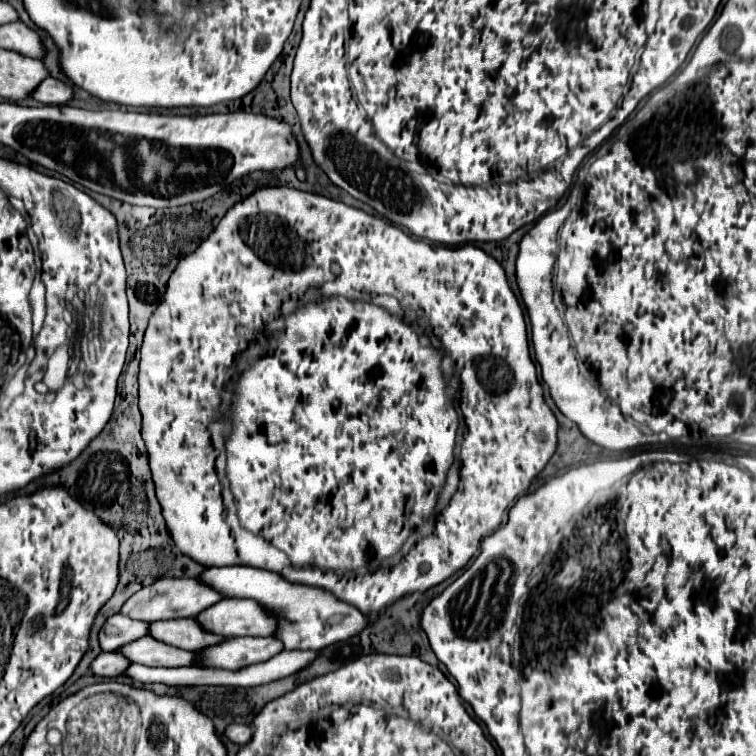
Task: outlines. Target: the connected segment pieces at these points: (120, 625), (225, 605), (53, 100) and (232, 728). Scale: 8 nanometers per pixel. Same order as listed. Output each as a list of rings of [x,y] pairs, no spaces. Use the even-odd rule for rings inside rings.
[[[113,614],[105,620],[103,630],[99,632],[99,646],[105,652],[117,650],[119,646],[133,642],[141,636],[147,636],[147,622],[139,622],[139,620],[131,620],[123,614]]]
[[[221,600],[215,608],[199,612],[195,620],[203,620],[203,628],[219,632],[219,636],[271,636],[277,620],[253,600]]]
[[[45,78],[37,88],[35,92],[31,92],[29,98],[41,102],[41,104],[65,104],[69,102],[73,96],[73,90],[69,86],[65,86],[61,80],[55,80],[55,78]]]
[[[229,724],[225,728],[225,736],[235,744],[245,744],[251,738],[251,728],[243,724]]]

